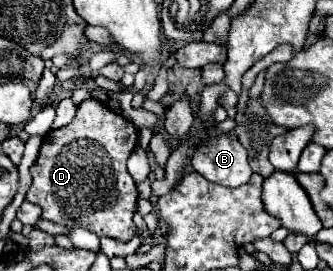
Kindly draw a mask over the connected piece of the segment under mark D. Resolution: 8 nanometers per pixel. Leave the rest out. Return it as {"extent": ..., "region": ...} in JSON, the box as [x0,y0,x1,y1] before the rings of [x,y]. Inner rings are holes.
{"extent":[26,99,138,241],"region":[[[86,99],[78,105],[70,125],[46,135],[40,155],[30,167],[32,185],[26,193],[26,201],[42,207],[42,219],[66,227],[80,225],[98,237],[130,241],[136,233],[132,215],[136,211],[138,191],[126,171],[126,161],[136,145],[138,129],[130,119],[96,99]],[[92,143],[98,143],[96,149],[92,149]],[[106,153],[110,161],[106,161]]]}

